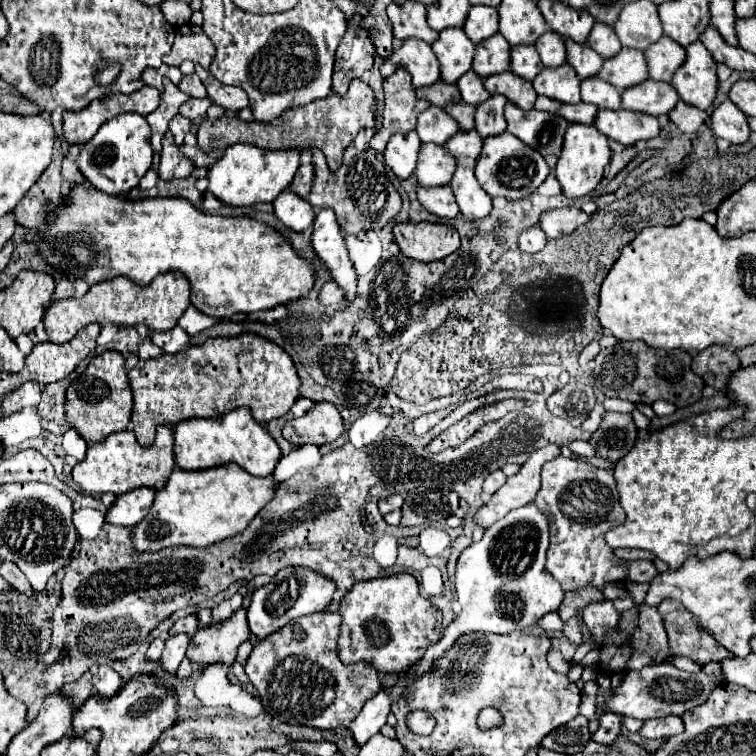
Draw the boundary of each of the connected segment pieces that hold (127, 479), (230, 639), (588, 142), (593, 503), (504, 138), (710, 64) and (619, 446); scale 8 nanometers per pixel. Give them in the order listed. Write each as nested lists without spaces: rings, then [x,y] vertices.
[[[164,425],[156,429],[156,441],[146,449],[136,441],[132,431],[118,431],[108,435],[104,441],[90,445],[84,461],[74,465],[72,477],[84,493],[110,491],[114,495],[122,495],[138,487],[156,487],[158,483],[166,483],[174,469],[172,445],[174,445],[174,435]]]
[[[246,607],[232,613],[228,621],[200,627],[190,639],[186,657],[200,663],[202,667],[222,661],[232,665],[236,661],[236,649],[240,643],[250,639],[250,629],[246,623]]]
[[[570,123],[566,129],[566,139],[562,153],[556,163],[556,179],[560,181],[560,187],[566,197],[576,199],[588,195],[602,179],[602,171],[610,161],[610,147],[608,147],[608,137],[602,135],[594,125],[582,125],[582,123]]]
[[[560,455],[544,463],[542,487],[532,505],[548,515],[550,549],[546,569],[560,581],[564,591],[578,591],[588,585],[602,589],[606,583],[626,579],[628,561],[614,555],[614,549],[604,541],[604,533],[626,519],[610,471]]]
[[[508,131],[500,133],[500,135],[490,135],[488,139],[484,139],[482,153],[476,161],[478,161],[476,169],[474,169],[476,177],[478,177],[480,185],[488,191],[490,197],[524,199],[530,193],[534,193],[550,173],[550,167],[546,165],[544,157],[536,149],[520,143],[520,139],[516,139]]]
[[[696,41],[686,47],[686,61],[674,73],[674,89],[680,99],[698,109],[708,109],[716,97],[716,63],[708,49]]]
[[[606,411],[600,427],[588,443],[594,445],[598,457],[616,463],[632,449],[632,445],[636,443],[636,435],[638,429],[628,413]]]

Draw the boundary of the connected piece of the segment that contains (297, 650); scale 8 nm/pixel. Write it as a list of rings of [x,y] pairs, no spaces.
[[[322,611],[320,615],[306,615],[288,623],[284,631],[256,643],[244,669],[256,687],[260,701],[268,715],[290,723],[318,729],[348,727],[362,705],[380,691],[378,673],[365,661],[344,665],[338,657],[338,629],[340,613]]]

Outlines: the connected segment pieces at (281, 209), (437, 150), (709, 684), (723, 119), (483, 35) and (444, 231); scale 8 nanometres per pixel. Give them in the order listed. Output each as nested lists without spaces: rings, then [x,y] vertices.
[[[290,189],[282,191],[274,199],[274,213],[286,227],[294,231],[306,231],[312,225],[316,215],[314,207],[306,199],[292,193]]]
[[[424,143],[420,147],[420,163],[416,165],[416,179],[422,187],[448,185],[456,169],[456,159],[446,147],[436,147],[434,143]]]
[[[672,663],[662,665],[646,665],[636,671],[628,671],[624,675],[624,681],[618,685],[616,691],[604,701],[604,707],[612,713],[620,713],[626,717],[634,717],[640,721],[652,719],[652,717],[666,717],[670,713],[682,715],[684,711],[704,703],[710,695],[710,691],[716,687],[714,679],[700,673],[686,673],[676,669]]]
[[[724,101],[714,109],[714,113],[710,117],[710,127],[716,137],[722,137],[736,145],[744,143],[750,135],[746,115],[730,101]]]
[[[472,5],[464,23],[464,31],[472,43],[480,43],[498,31],[498,11],[494,7]]]
[[[396,223],[394,241],[406,257],[418,261],[438,261],[460,247],[460,237],[454,229],[442,223]]]

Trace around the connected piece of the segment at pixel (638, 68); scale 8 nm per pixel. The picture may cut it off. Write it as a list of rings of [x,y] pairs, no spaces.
[[[622,47],[622,51],[618,55],[604,61],[598,77],[612,83],[620,91],[624,91],[624,89],[648,79],[646,59],[644,59],[642,51],[636,51],[632,47]]]

